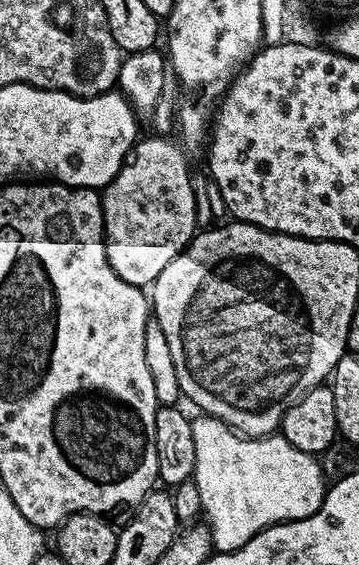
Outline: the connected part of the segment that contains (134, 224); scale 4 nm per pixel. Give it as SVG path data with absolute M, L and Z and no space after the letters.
M148 135L131 146L126 162L119 173L102 190L103 235L107 243L109 267L130 285L150 287L157 275L169 267L173 258L185 249L197 232L195 193L191 188L193 169L187 166L187 157L174 145L170 136Z

